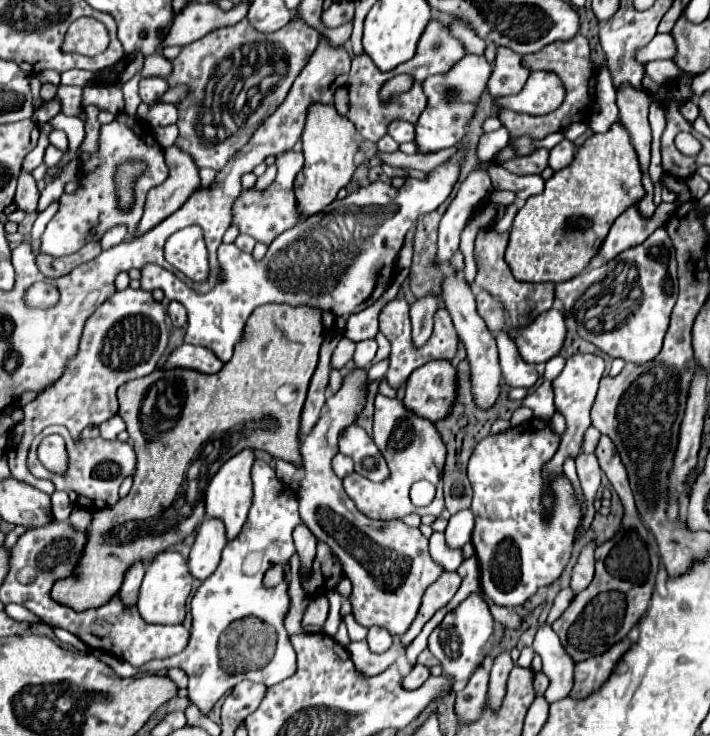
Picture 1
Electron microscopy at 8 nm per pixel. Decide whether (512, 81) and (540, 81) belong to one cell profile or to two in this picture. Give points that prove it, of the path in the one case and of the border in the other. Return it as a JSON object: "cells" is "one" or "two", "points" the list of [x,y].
{"cells":"two","points":[[494,99],[519,94],[522,91],[522,88],[524,88],[524,86],[526,85],[526,82],[528,81],[528,78],[530,77],[531,73]]}

